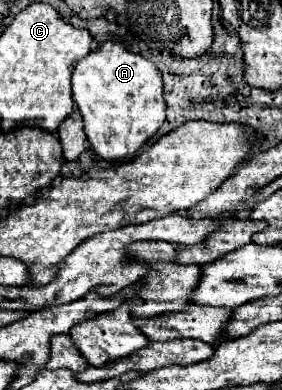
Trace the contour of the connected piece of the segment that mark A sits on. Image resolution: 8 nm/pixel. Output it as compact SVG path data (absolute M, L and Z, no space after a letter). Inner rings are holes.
M106 41L76 63L72 73L72 95L84 119L90 147L106 161L136 155L166 121L160 71L142 55L136 55L114 41Z

